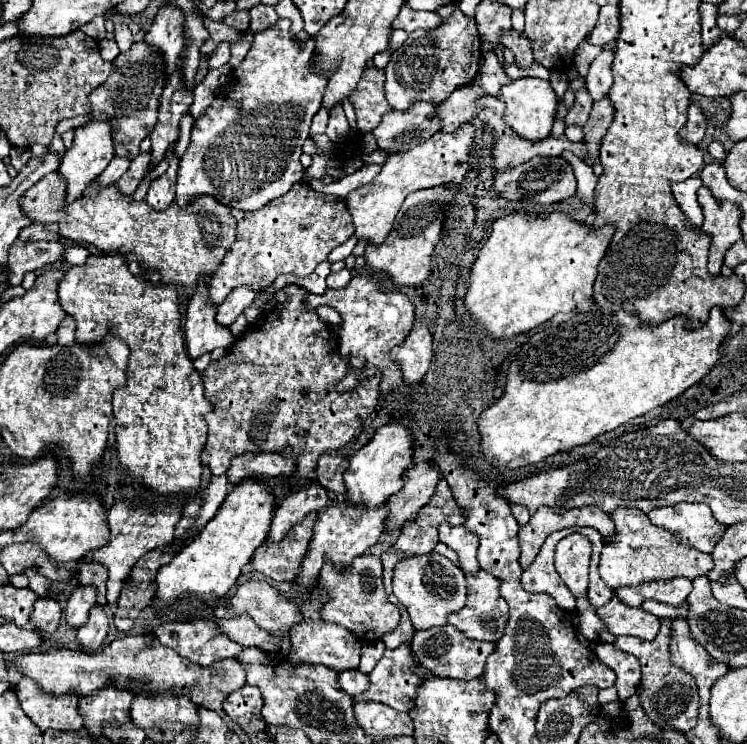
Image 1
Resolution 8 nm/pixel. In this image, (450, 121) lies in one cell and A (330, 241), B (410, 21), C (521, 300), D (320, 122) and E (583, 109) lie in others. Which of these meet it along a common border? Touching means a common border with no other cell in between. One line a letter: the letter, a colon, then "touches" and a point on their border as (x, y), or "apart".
A: apart
B: apart
C: apart
D: apart
E: apart

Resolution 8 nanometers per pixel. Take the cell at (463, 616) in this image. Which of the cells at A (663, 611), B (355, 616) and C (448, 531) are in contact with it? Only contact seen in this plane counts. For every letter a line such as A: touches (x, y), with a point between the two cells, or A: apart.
A: apart
B: apart
C: touches (473, 572)

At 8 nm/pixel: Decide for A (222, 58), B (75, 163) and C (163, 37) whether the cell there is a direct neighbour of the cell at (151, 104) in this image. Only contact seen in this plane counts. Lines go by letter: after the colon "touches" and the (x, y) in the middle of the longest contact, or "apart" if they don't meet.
A: apart
B: touches (111, 129)
C: touches (158, 52)

